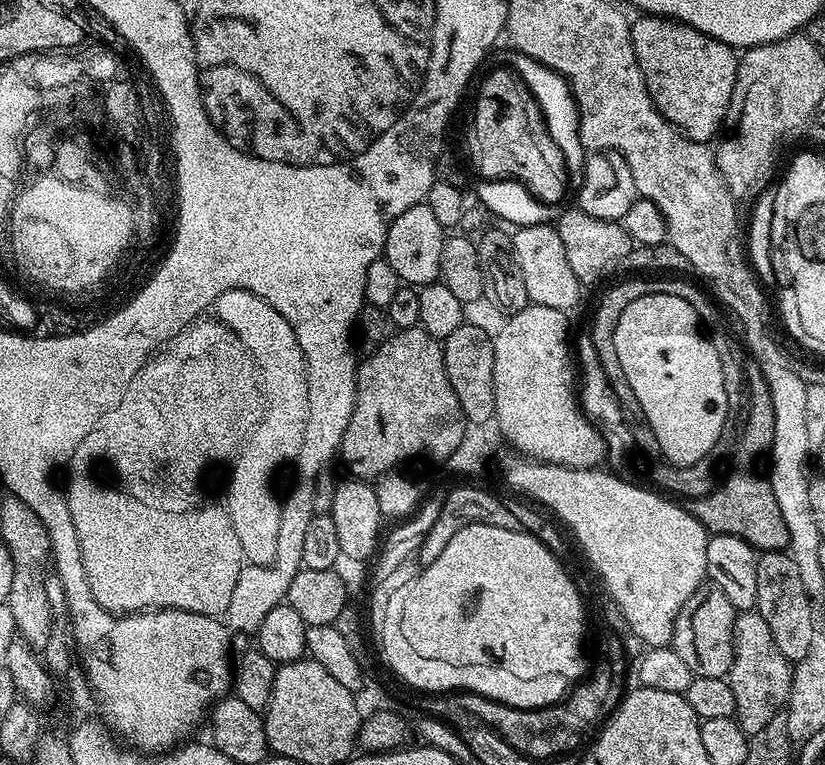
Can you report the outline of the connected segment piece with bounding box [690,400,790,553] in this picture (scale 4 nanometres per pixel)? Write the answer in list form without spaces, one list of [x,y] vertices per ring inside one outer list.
[[[754,400],[754,414],[746,414],[749,421],[747,436],[744,436],[744,442],[740,446],[738,466],[741,471],[732,475],[732,479],[723,477],[717,483],[716,488],[710,494],[695,497],[691,501],[690,511],[694,519],[704,528],[705,532],[712,536],[733,536],[734,538],[742,538],[749,544],[751,548],[755,548],[757,553],[762,552],[783,552],[788,548],[790,542],[790,533],[786,528],[785,519],[778,510],[777,499],[774,498],[774,492],[771,490],[771,483],[763,475],[755,476],[752,472],[747,472],[748,467],[753,467],[757,460],[752,454],[759,454],[763,457],[769,451],[771,444],[774,442],[774,434],[770,434],[770,424],[766,424],[762,410],[766,408],[766,404],[762,406],[762,400]]]

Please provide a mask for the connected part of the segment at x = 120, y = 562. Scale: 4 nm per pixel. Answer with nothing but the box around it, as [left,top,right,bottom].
[66,434,246,617]

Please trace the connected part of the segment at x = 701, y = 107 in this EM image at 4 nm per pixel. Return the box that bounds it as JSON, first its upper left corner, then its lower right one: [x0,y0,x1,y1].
[631,14,737,142]

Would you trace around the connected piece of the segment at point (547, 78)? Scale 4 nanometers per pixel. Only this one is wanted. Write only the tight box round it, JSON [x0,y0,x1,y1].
[495,50,586,190]

